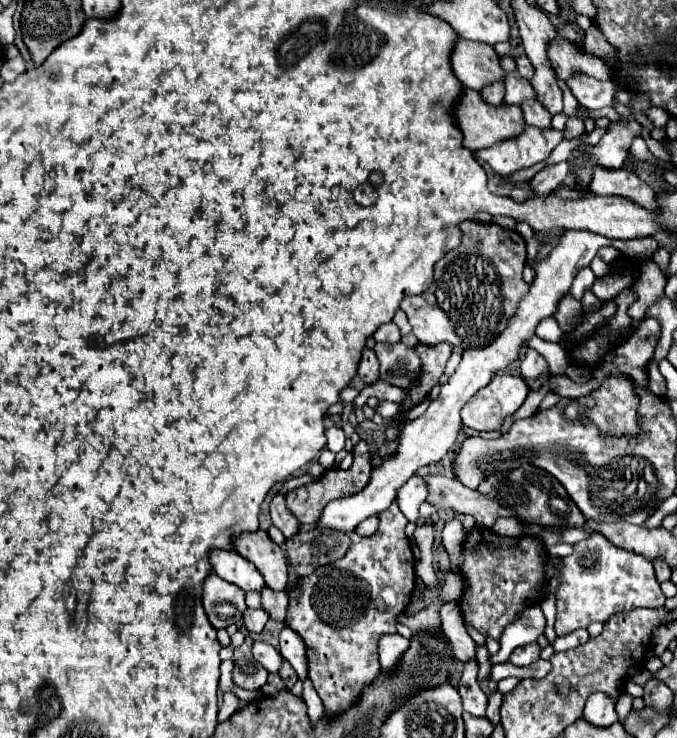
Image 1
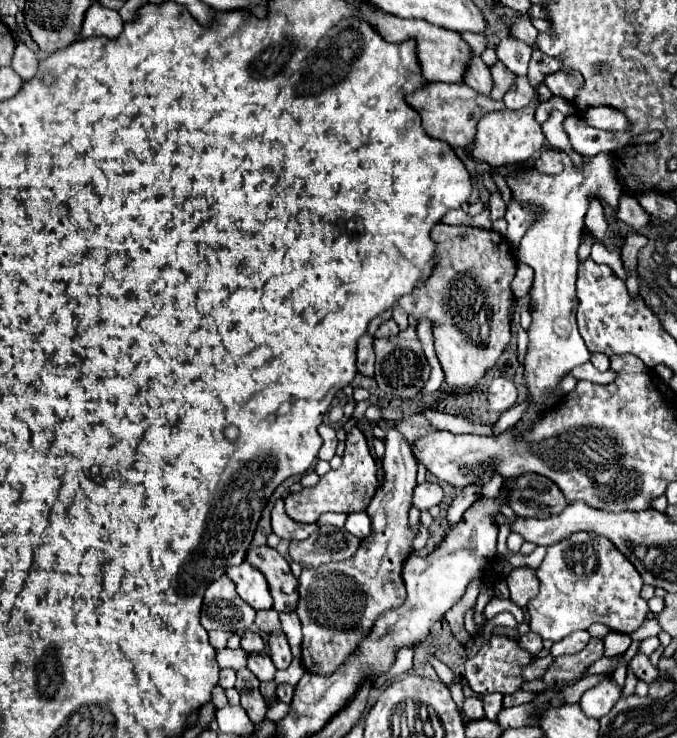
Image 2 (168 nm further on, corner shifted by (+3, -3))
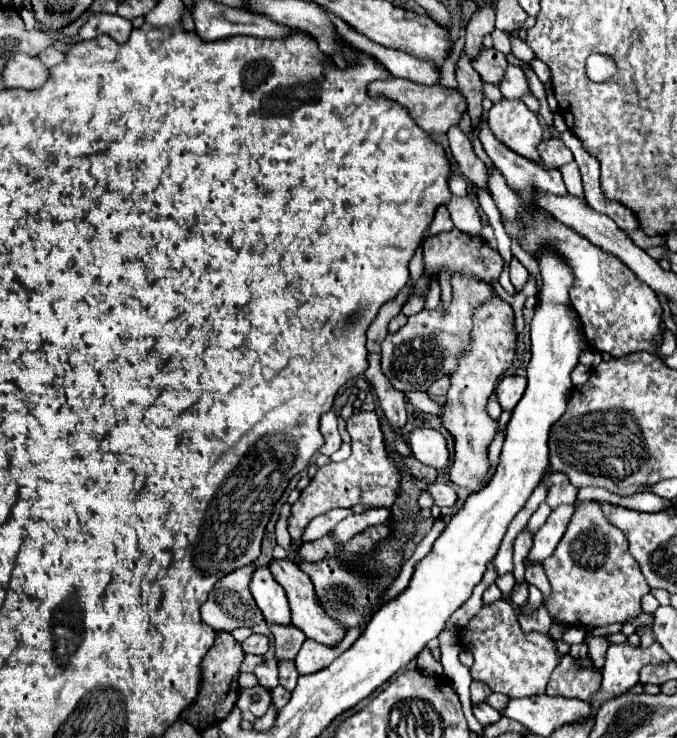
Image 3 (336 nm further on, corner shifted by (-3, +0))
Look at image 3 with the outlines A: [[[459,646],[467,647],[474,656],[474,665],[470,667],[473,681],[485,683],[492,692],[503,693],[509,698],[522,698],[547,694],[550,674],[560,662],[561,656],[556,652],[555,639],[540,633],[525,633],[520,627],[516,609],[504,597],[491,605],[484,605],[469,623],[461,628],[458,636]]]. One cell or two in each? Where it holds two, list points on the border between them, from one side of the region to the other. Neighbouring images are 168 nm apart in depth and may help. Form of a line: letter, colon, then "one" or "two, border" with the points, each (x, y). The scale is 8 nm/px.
A: one

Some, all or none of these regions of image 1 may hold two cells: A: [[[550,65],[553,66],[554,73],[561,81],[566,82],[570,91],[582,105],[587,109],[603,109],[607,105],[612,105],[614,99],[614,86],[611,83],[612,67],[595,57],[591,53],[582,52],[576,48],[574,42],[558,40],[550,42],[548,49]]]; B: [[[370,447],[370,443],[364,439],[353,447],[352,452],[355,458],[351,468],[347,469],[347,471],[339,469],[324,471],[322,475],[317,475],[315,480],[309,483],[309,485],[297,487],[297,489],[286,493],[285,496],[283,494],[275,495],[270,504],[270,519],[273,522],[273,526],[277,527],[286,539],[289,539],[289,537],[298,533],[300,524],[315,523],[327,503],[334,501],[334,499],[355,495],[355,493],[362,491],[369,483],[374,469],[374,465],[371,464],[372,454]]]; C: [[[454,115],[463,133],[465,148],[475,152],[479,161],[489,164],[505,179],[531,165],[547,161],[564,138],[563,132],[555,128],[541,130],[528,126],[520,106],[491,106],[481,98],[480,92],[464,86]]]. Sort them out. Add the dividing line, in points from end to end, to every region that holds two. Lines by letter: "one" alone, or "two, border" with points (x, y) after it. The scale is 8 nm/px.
A: two, border (610, 80), (600, 80), (589, 74), (575, 73), (566, 82)
B: two, border (284, 496), (285, 507), (299, 524)
C: two, border (527, 125), (517, 136), (500, 140), (491, 146), (486, 146), (475, 152)

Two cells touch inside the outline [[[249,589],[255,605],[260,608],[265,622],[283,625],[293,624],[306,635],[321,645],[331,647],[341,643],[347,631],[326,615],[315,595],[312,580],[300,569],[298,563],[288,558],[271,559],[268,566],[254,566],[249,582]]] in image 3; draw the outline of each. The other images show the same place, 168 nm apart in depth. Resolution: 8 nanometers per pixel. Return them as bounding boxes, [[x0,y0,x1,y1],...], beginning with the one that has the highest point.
[[268,558,347,647],[249,566,292,625]]

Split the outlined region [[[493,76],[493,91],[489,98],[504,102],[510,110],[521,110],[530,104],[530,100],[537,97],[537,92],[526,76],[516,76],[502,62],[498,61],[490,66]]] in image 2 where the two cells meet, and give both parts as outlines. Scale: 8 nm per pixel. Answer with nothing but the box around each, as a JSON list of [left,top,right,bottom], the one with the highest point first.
[[489,61,517,101],[503,76,537,110]]

